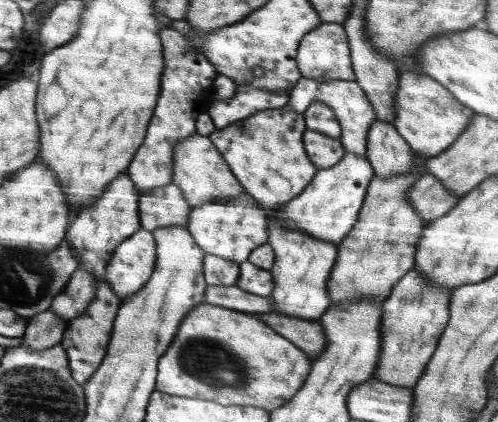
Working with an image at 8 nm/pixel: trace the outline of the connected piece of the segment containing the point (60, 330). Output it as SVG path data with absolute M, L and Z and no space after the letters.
M52 308L42 312L29 321L21 346L41 351L60 345L66 338L69 323Z

